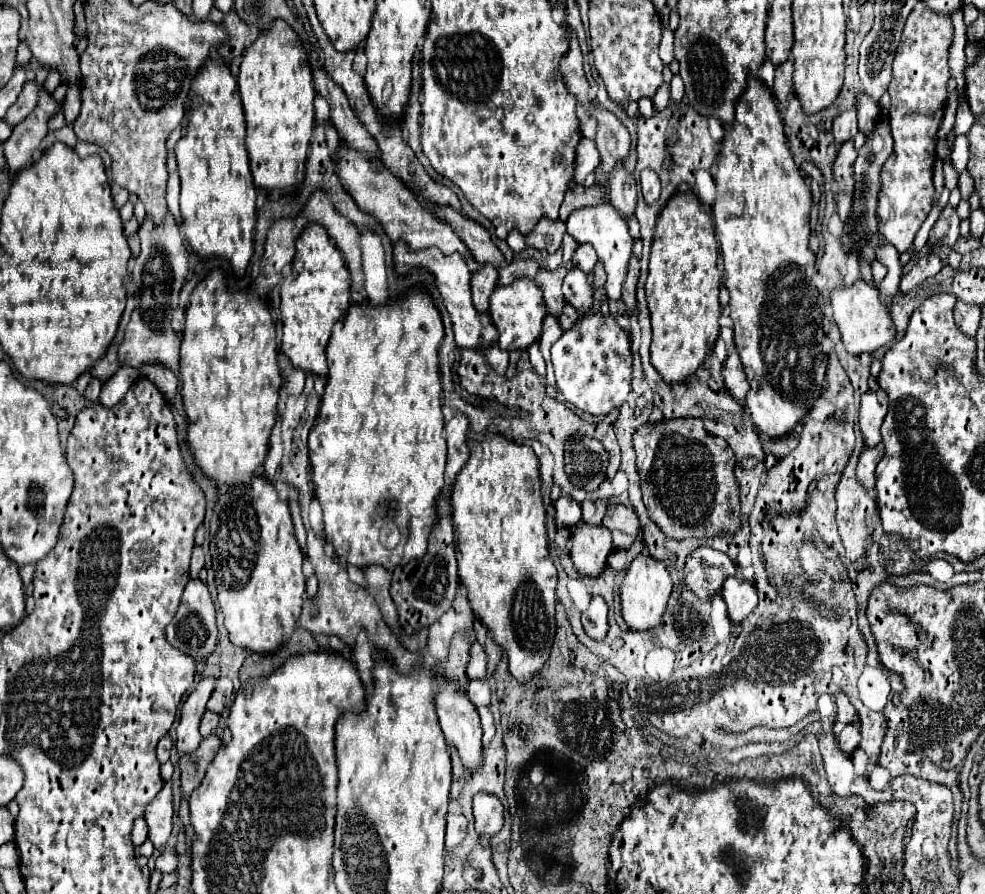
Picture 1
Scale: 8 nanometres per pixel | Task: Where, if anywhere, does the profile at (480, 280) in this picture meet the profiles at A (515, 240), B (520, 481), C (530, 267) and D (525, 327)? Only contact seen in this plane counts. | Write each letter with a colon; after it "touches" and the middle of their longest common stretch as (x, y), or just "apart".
A: apart
B: apart
C: touches (497, 277)
D: touches (489, 300)

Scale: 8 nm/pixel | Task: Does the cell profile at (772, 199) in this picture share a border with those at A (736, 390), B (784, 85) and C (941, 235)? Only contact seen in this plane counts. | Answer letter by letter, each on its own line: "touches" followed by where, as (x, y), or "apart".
A: touches (744, 373)
B: touches (776, 101)
C: apart

